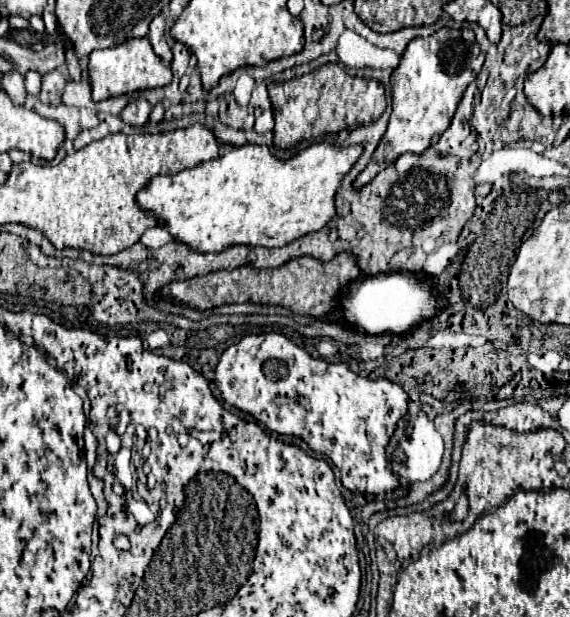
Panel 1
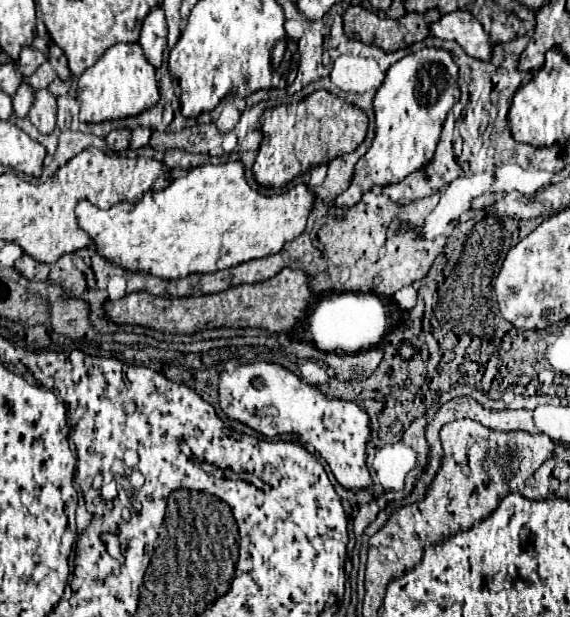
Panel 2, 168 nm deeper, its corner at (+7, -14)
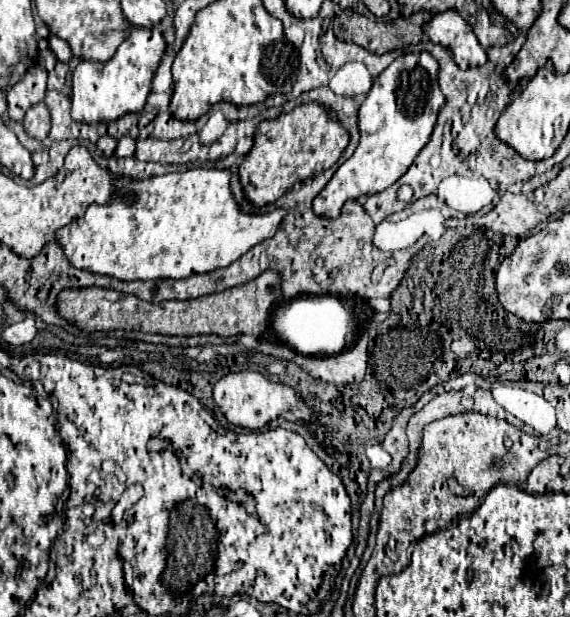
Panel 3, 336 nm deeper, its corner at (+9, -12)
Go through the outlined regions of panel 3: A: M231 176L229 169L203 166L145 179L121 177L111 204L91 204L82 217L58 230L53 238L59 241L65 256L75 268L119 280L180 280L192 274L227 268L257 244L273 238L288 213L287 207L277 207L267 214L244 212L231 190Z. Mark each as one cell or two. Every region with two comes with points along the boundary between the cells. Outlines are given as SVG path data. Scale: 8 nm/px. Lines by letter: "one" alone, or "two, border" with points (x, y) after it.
A: one

